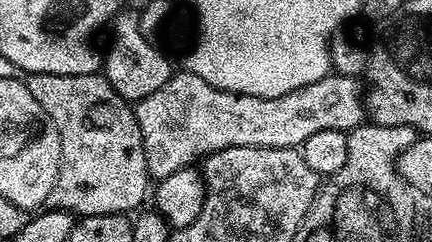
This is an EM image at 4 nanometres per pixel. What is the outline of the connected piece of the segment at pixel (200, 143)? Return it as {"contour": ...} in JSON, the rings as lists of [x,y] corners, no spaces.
{"contour":[[[176,72],[167,80],[165,87],[153,91],[153,95],[145,95],[145,99],[136,101],[133,105],[135,118],[141,127],[143,146],[147,152],[148,174],[155,179],[173,175],[173,171],[194,166],[200,159],[225,147],[256,145],[290,149],[302,146],[303,141],[309,139],[309,135],[317,135],[317,131],[347,133],[365,121],[365,89],[358,84],[360,82],[353,77],[328,75],[317,83],[309,83],[280,97],[254,97],[213,87],[196,73]]]}

